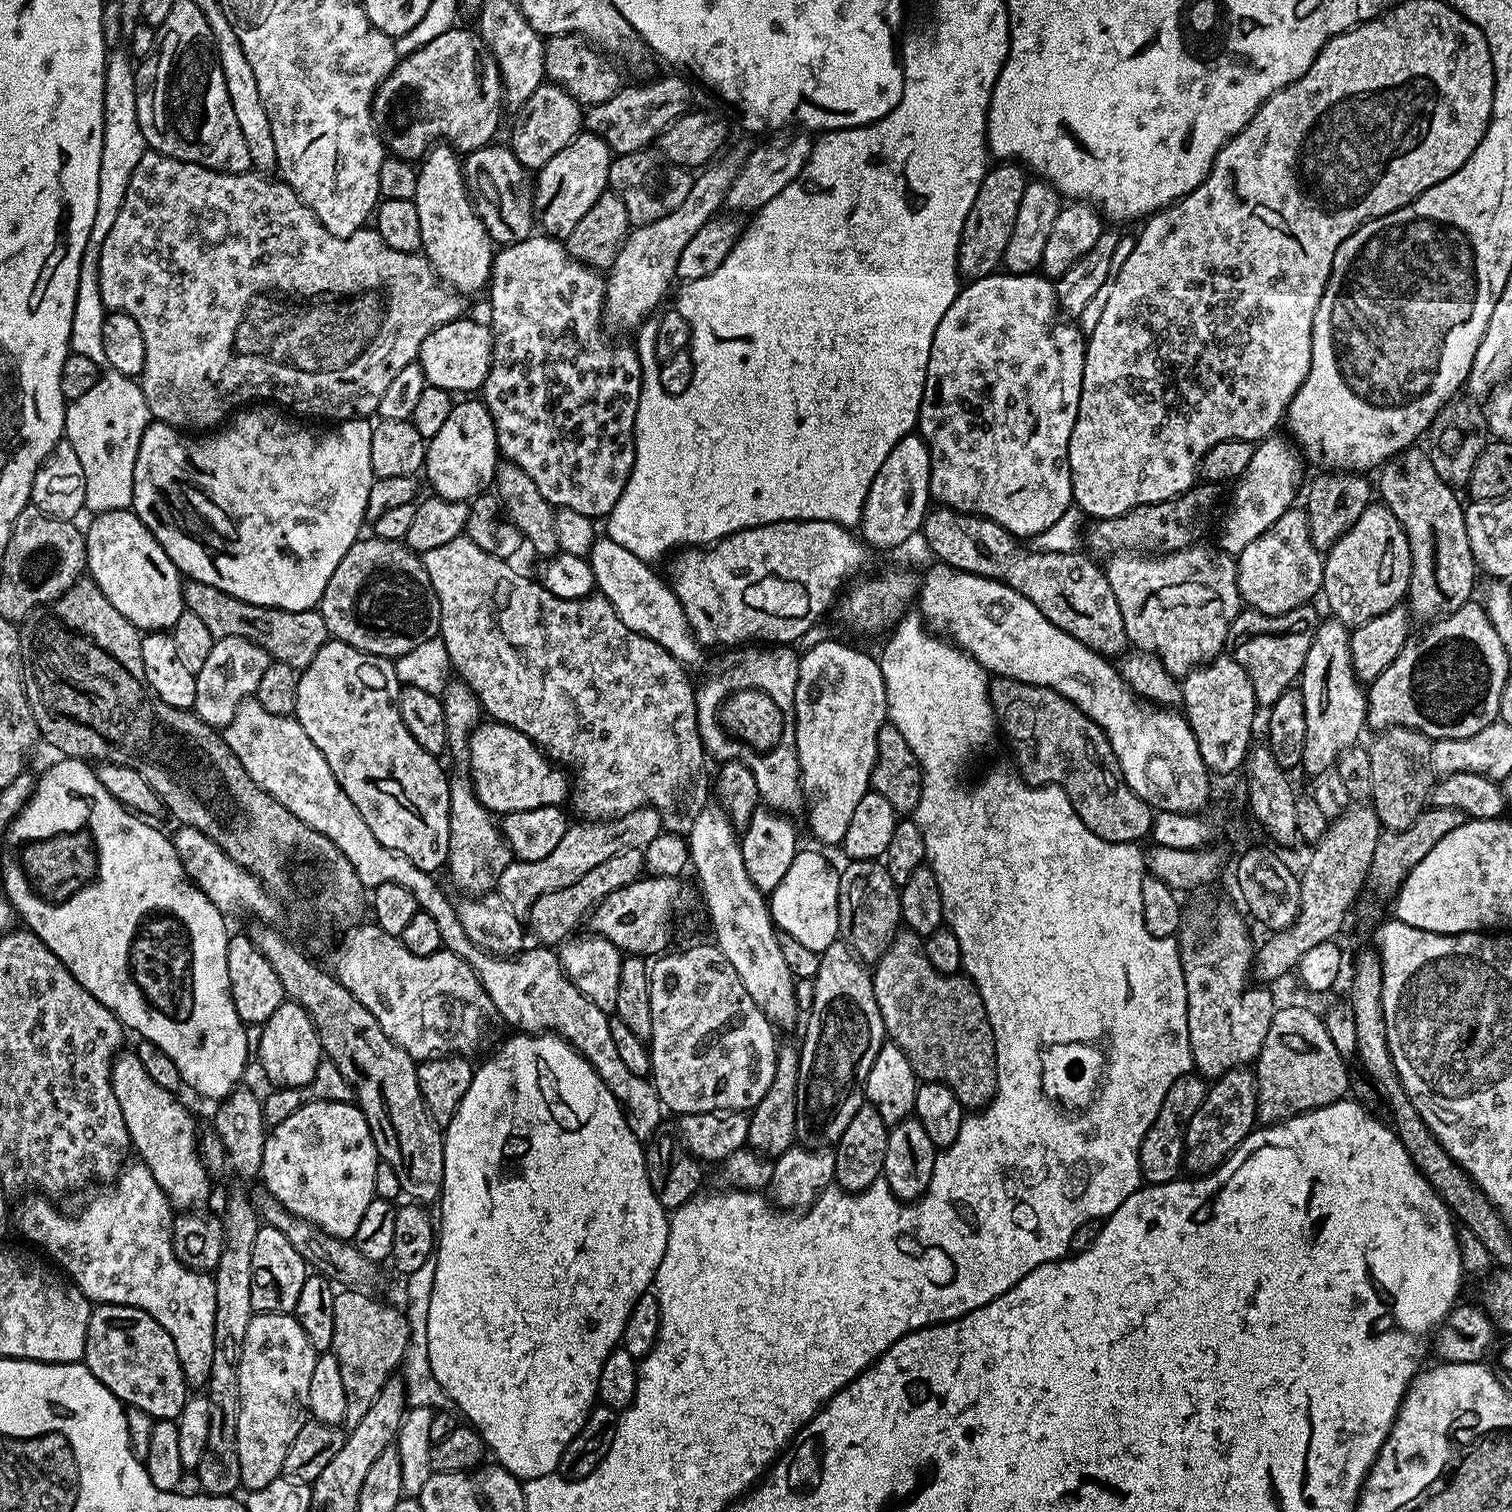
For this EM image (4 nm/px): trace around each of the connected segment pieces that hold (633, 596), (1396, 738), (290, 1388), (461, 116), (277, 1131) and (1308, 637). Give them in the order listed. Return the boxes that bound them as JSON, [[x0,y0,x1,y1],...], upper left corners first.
[[586,534,702,666],[1368,728,1434,831],[238,1312,317,1492],[372,26,504,162],[259,1100,381,1241],[1228,603,1318,706]]

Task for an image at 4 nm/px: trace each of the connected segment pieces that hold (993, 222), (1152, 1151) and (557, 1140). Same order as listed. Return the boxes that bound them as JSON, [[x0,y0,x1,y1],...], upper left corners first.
[[956,162,1029,281],[1140,1074,1209,1184],[429,1034,670,1482]]

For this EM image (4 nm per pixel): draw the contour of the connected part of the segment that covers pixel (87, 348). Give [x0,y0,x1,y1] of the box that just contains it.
[69,47,146,366]

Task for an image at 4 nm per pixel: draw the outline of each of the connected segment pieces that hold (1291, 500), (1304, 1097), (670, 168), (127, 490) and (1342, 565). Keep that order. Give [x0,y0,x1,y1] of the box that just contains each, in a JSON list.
[[1218,435,1306,554],[1254,1007,1349,1126],[608,150,693,226],[64,370,150,513],[1323,502,1412,629]]

